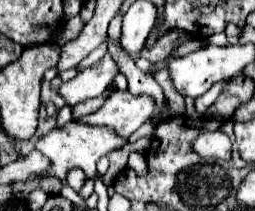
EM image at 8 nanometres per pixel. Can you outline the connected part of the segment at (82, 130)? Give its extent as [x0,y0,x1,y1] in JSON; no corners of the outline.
[36,121,126,181]

